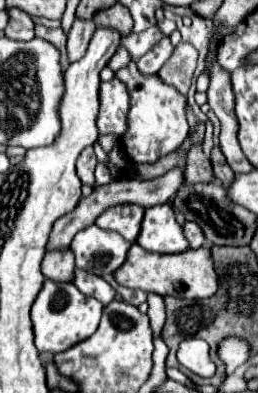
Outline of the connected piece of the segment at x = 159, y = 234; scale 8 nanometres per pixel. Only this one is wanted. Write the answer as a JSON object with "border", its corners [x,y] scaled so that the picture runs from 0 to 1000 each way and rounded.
{"border":[[[655,517],[562,532],[531,618],[601,644],[709,644],[733,634],[709,578],[678,562]]]}

